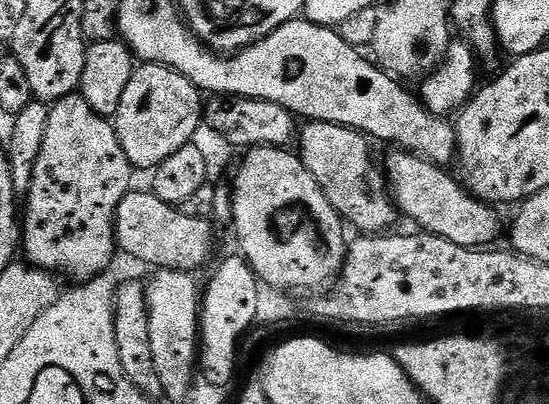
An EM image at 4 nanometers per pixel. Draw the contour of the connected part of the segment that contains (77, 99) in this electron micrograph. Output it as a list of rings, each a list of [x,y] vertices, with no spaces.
[[[72,93],[66,95],[64,99],[57,100],[51,107],[49,113],[49,125],[45,125],[45,141],[41,141],[41,153],[37,153],[37,161],[33,165],[33,177],[31,178],[31,188],[27,190],[25,202],[27,202],[27,216],[21,219],[21,255],[30,266],[38,267],[40,271],[60,273],[64,271],[69,278],[75,279],[76,284],[88,283],[90,279],[95,279],[98,275],[104,274],[107,267],[117,256],[117,244],[115,241],[115,214],[121,205],[121,201],[127,196],[127,192],[132,190],[131,174],[133,168],[129,157],[125,157],[125,149],[121,149],[121,141],[117,141],[117,133],[114,126],[104,116],[97,114],[91,106],[84,101],[82,94]]]

